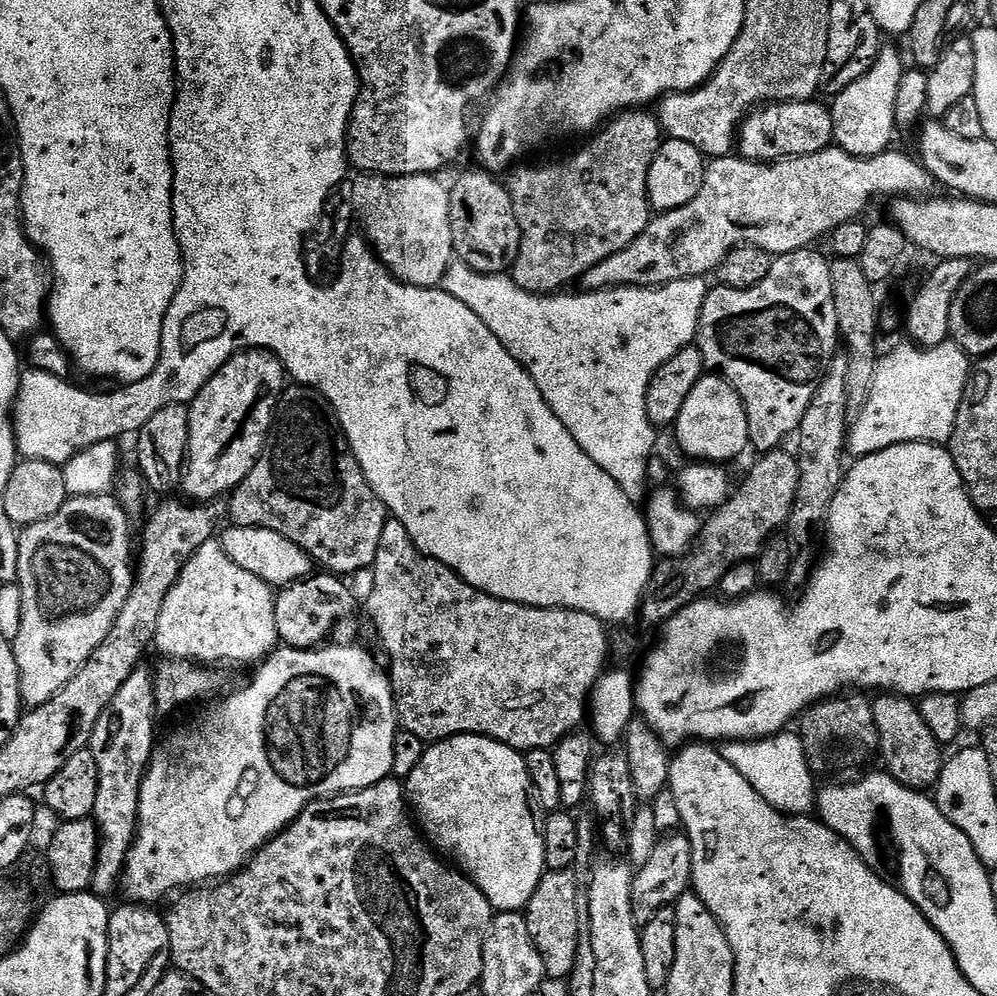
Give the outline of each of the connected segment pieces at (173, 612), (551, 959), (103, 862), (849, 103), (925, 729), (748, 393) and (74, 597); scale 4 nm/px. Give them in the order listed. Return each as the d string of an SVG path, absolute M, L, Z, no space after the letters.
M216 538L206 541L195 552L193 558L185 564L174 582L173 589L166 595L162 612L158 619L158 628L154 648L164 658L189 660L206 666L222 662L259 663L269 655L279 643L277 623L274 619L275 589L256 574L242 569L229 558L223 543Z
M572 868L557 872L545 871L524 912L530 938L542 958L544 971L553 980L567 980L576 961L578 930L582 926L578 922L578 898L582 888L576 885L575 874Z
M144 666L136 667L130 674L118 694L110 699L109 705L98 718L98 726L94 726L91 750L94 754L94 762L98 762L98 798L94 798L94 810L91 819L96 821L96 828L100 831L100 845L98 846L98 858L94 866L94 878L91 891L101 898L108 898L112 891L119 889L122 884L124 867L128 861L128 855L132 849L132 843L136 841L136 824L138 823L138 802L142 790L142 778L152 760L152 749L158 743L156 732L156 682L151 671L147 672Z
M892 44L881 45L879 58L875 66L871 68L858 82L852 83L846 90L835 95L835 102L832 102L832 121L834 122L835 143L844 149L845 152L854 157L876 157L891 149L894 136L894 126L897 125L896 104L898 86L901 85L901 78L906 71L906 65L902 60L899 50Z
M880 694L872 700L875 725L878 726L878 750L882 754L885 769L905 788L928 790L940 780L945 755L943 745L939 744L930 728L922 719L915 699L895 694Z
M805 250L802 252L791 252L785 256L778 256L773 259L770 266L770 274L766 274L766 278L762 278L762 282L758 282L758 286L753 288L725 288L716 286L709 291L706 302L702 306L702 314L698 322L698 330L696 331L695 347L700 349L702 358L704 359L705 369L709 373L717 376L723 376L726 383L735 390L742 398L744 409L748 415L748 439L753 449L757 448L757 453L763 454L781 447L780 444L788 435L795 433L799 429L802 418L806 414L806 406L810 406L810 398L814 398L814 394L820 385L820 379L824 377L824 373L828 370L828 365L832 363L833 356L837 355L838 348L836 343L841 343L840 323L838 322L838 310L834 300L834 286L832 285L831 270L832 265L827 255L819 256L818 253L812 252L816 250Z
M115 495L74 496L66 501L62 510L58 510L58 514L46 518L46 522L34 522L27 525L19 533L20 545L18 546L18 574L16 579L22 590L22 626L18 629L18 638L11 641L11 645L20 675L20 693L29 709L50 702L78 674L82 666L86 665L87 659L94 654L94 650L102 644L102 640L110 633L115 619L118 618L119 611L125 605L127 596L131 592L134 573L134 546L132 550L132 532L128 529L128 520L130 520L129 513L125 512L124 507L120 505L120 501Z

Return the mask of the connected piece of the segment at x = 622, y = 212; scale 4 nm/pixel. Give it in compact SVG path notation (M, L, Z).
M629 110L613 116L585 148L557 164L524 162L507 173L506 187L520 227L520 249L510 275L522 290L533 294L559 293L567 289L564 288L567 284L575 280L577 283L591 268L598 266L598 262L606 262L606 258L626 250L626 246L646 230L654 215L648 200L648 175L662 143L659 119L648 112L651 111Z

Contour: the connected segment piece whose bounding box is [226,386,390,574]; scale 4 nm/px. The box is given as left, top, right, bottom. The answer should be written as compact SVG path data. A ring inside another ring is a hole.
M307 386L285 387L284 393L280 395L280 400L276 404L276 415L272 418L272 430L268 434L268 443L265 444L254 470L250 470L248 477L231 492L229 500L232 501L227 501L226 512L229 517L232 515L231 523L235 527L269 528L274 530L278 534L282 534L282 538L290 538L290 542L302 546L319 567L320 564L324 567L321 569L332 574L360 572L363 568L364 571L371 569L378 554L378 542L382 542L382 530L390 519L388 507L380 501L378 494L374 494L370 482L366 482L366 474L362 474L362 466L358 462L358 458L353 454L351 446L348 445L348 439L344 436L344 432L340 429L340 421L336 418L336 411L332 409L331 402L317 388Z

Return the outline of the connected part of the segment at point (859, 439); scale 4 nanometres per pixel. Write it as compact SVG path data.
M904 342L901 348L879 357L874 386L866 393L860 408L860 417L851 421L848 430L846 452L849 457L869 456L878 450L886 450L895 444L938 444L947 445L954 434L960 404L970 383L970 357L957 344L939 344L933 348L921 348Z

